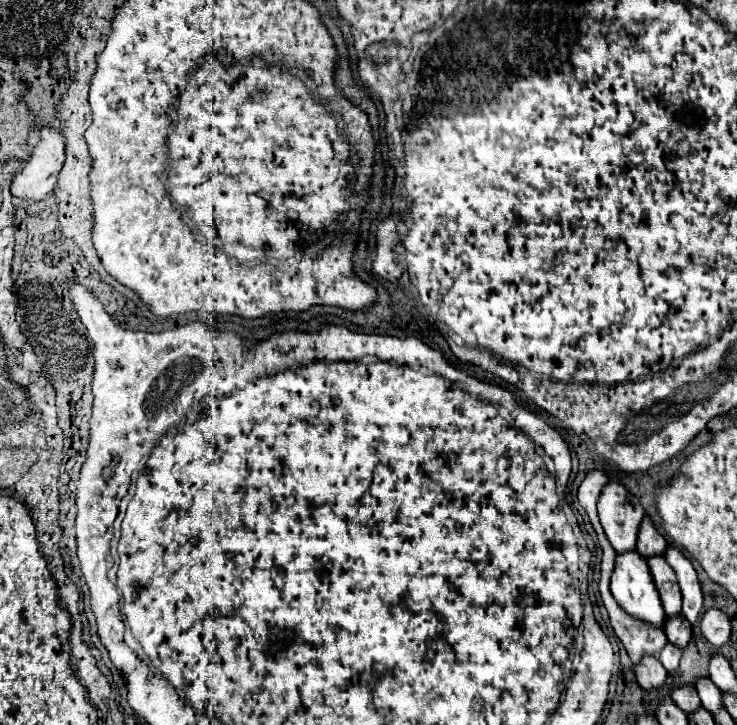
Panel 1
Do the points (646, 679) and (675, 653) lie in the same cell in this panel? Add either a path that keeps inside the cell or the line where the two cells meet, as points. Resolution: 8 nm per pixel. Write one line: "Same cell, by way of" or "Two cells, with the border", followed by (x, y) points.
Two cells, with the border (657, 657), (657, 659), (662, 663), (662, 666), (669, 673)

